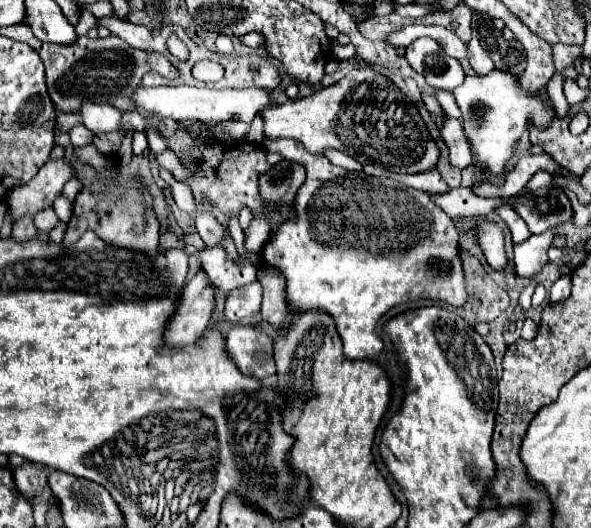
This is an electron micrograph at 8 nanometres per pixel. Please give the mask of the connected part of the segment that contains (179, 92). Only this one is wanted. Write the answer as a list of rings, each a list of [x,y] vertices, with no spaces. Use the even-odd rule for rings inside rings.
[[[179,85],[179,87],[155,87],[155,89],[145,89],[139,87],[135,91],[135,101],[149,113],[149,115],[163,115],[175,121],[185,121],[185,119],[195,119],[195,121],[209,121],[209,123],[219,123],[219,121],[245,121],[251,123],[253,117],[271,103],[271,89],[259,89],[259,87],[249,87],[249,89],[209,89],[209,87],[189,87],[189,85]]]

